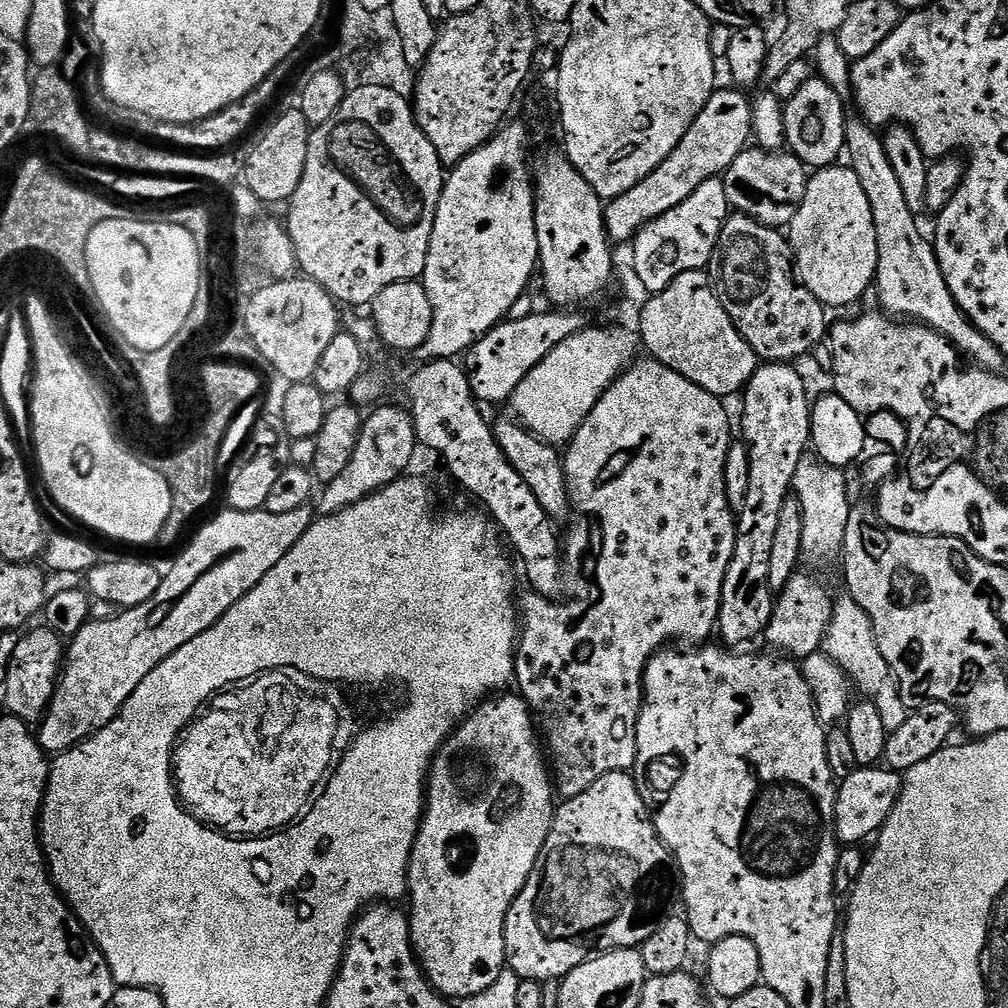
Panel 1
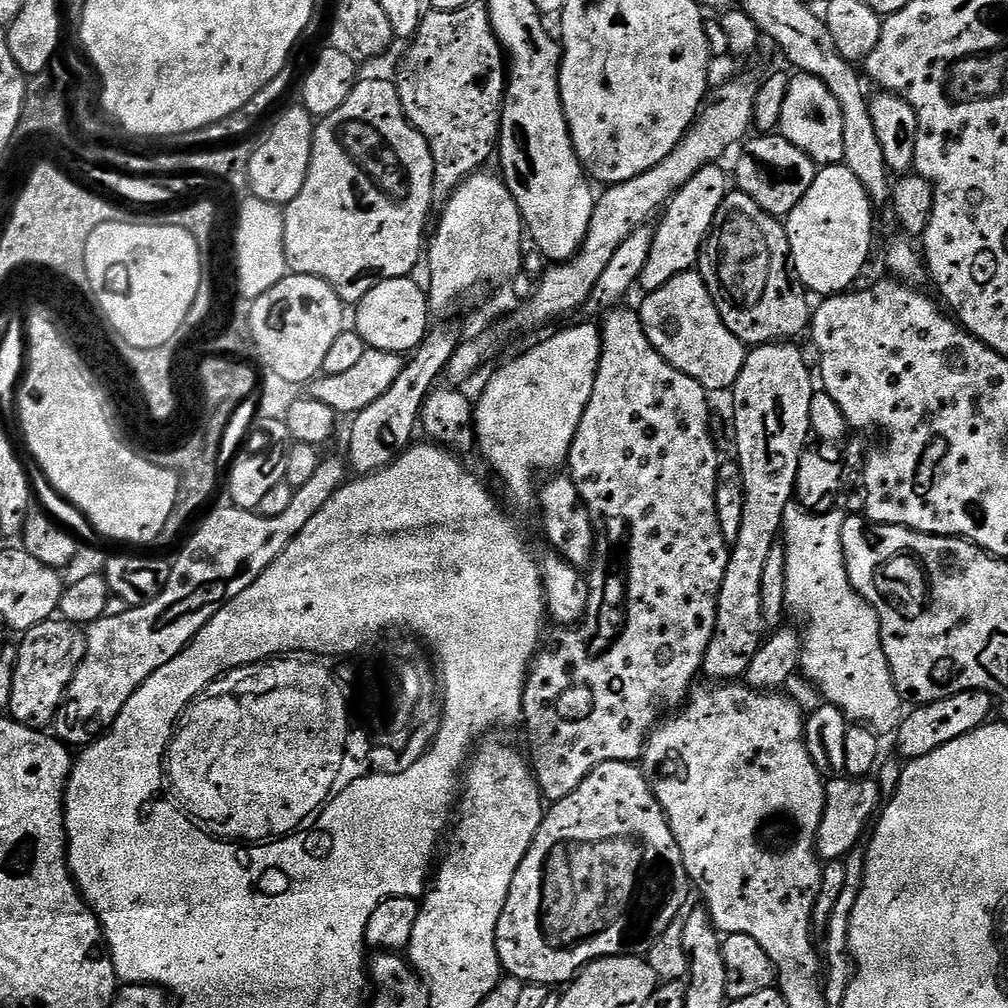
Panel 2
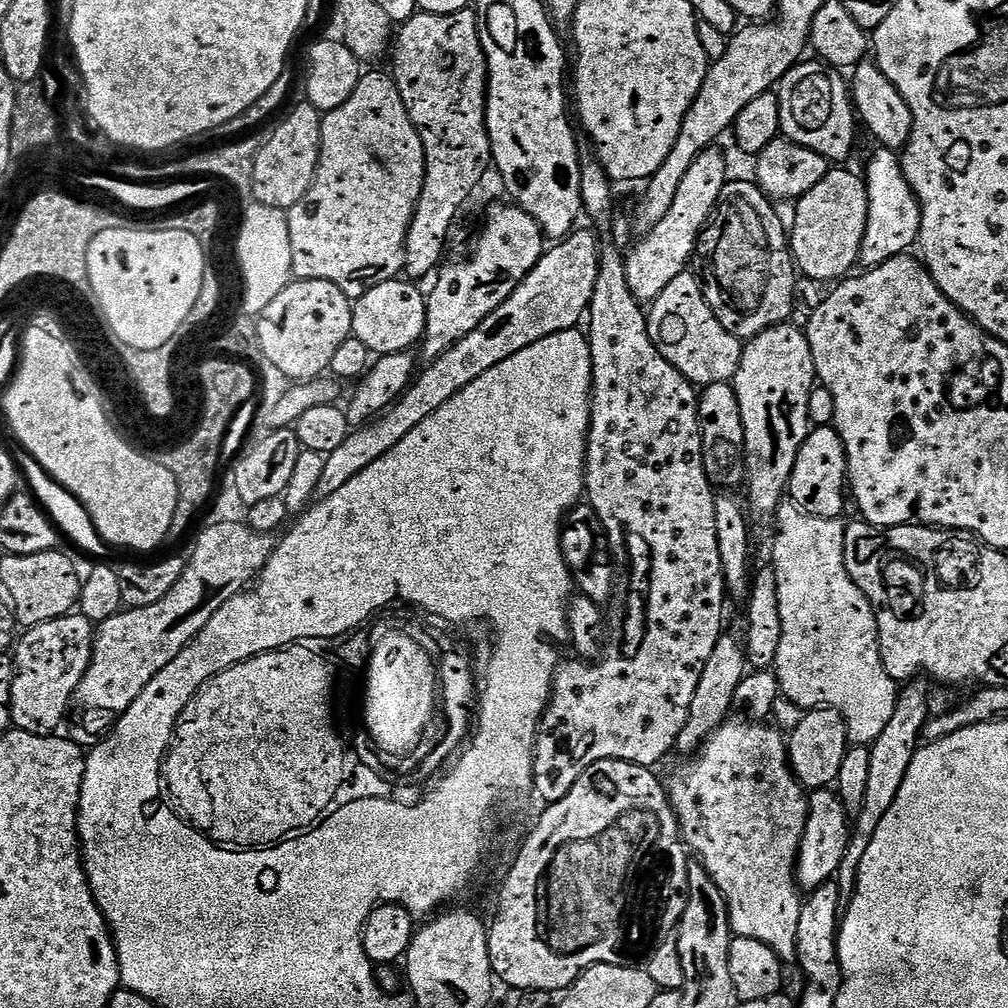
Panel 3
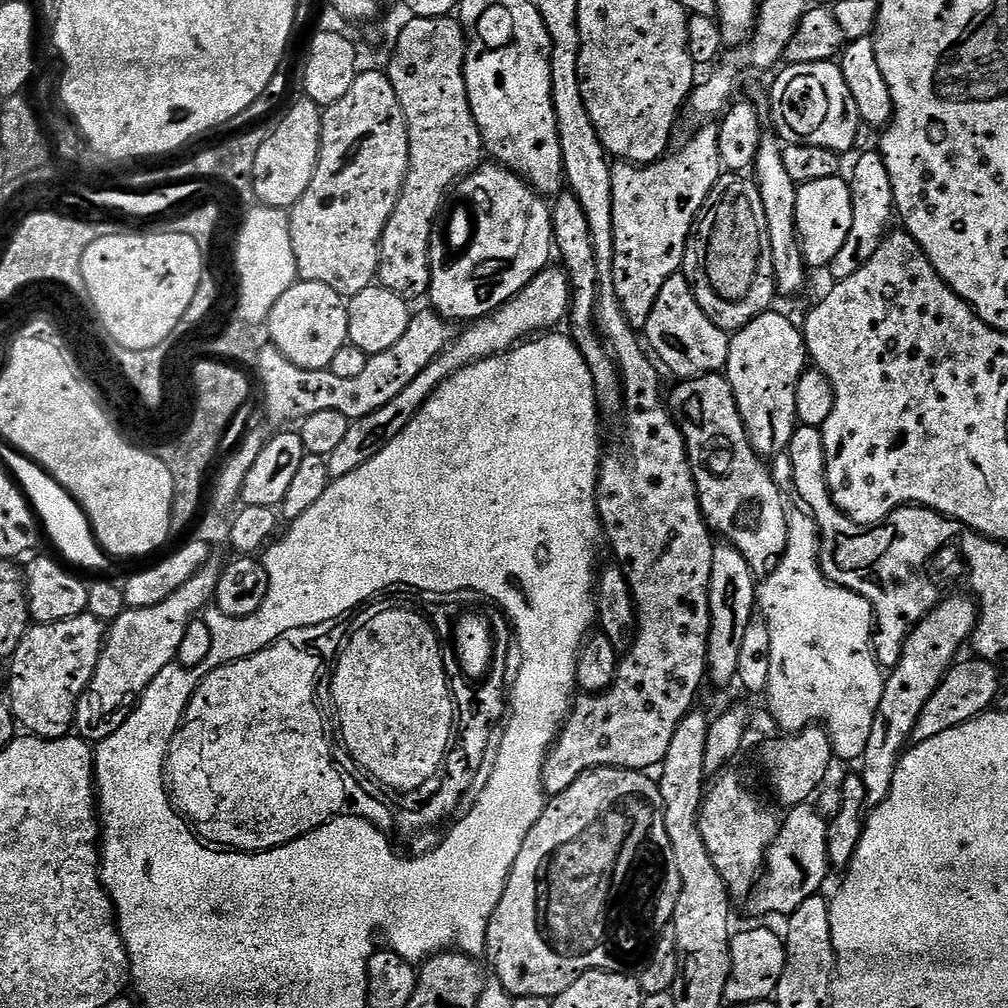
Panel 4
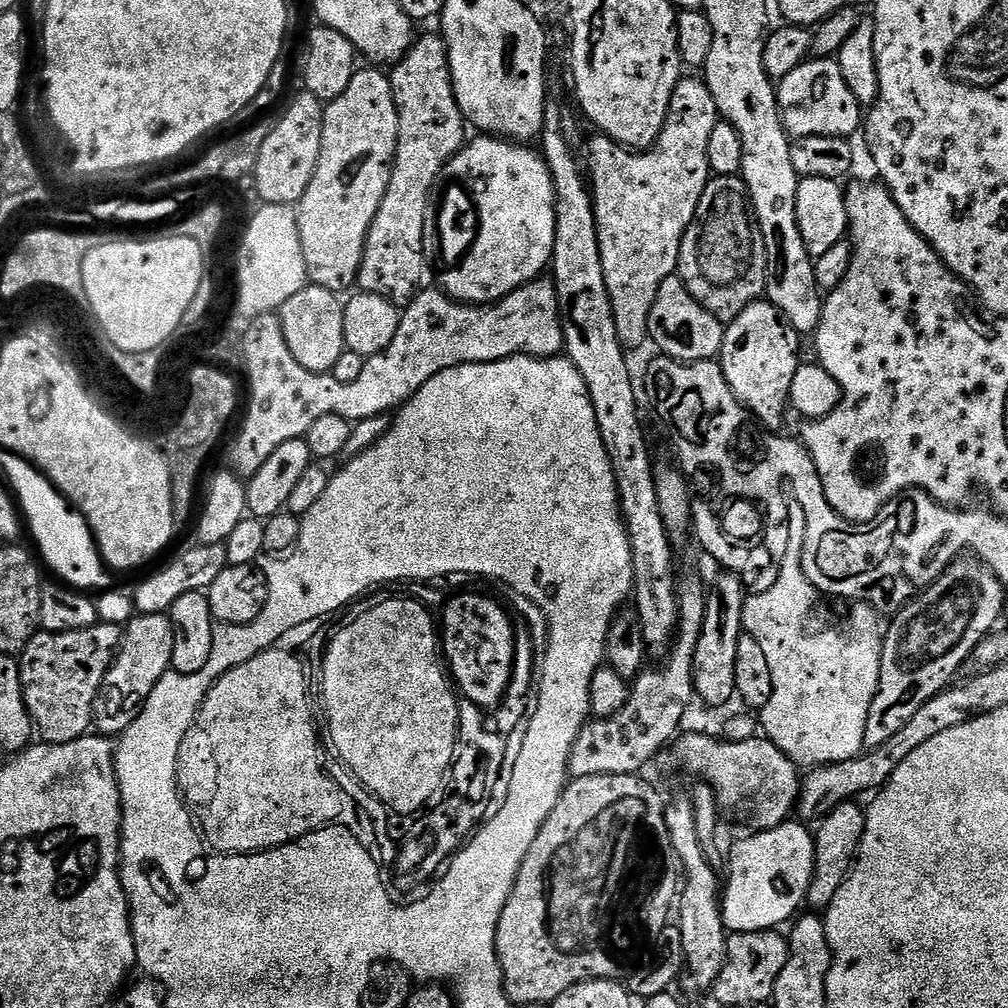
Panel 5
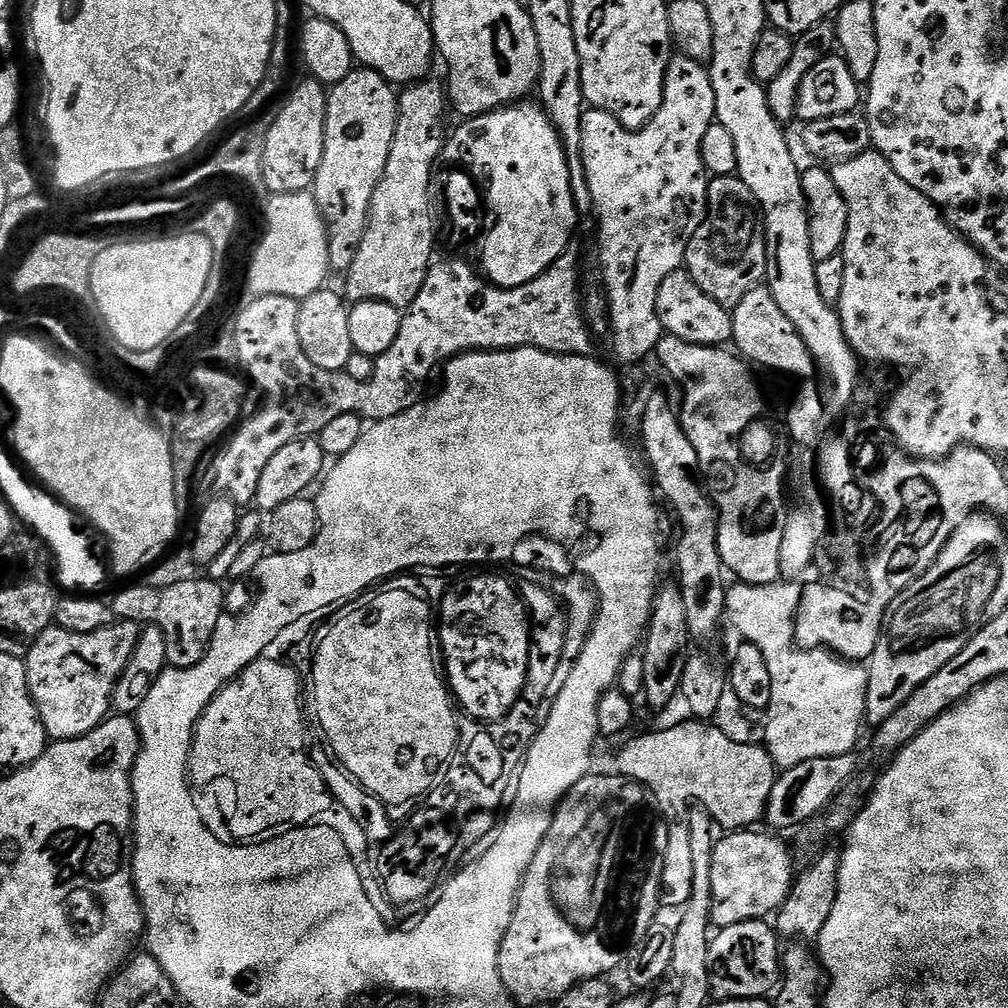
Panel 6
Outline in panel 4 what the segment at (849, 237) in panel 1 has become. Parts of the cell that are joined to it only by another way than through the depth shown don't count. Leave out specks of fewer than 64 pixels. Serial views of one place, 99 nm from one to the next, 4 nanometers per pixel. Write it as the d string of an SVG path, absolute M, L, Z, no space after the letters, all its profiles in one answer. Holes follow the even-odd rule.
M843 175L818 178L818 182L806 182L796 189L796 233L805 265L809 269L827 269L834 262L838 250L850 234L850 222L854 222L854 210L850 198L850 186Z

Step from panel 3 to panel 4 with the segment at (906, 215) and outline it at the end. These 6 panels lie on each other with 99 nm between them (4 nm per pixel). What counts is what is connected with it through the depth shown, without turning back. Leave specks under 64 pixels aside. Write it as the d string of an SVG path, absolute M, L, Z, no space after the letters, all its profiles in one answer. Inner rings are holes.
M879 151L864 152L853 162L852 176L850 175L848 185L854 222L850 222L850 234L830 266L830 273L832 272L833 276L831 279L836 282L850 278L850 274L858 274L858 270L862 270L862 266L866 266L866 262L874 258L874 250L882 246L884 237L893 227L896 212L894 186L890 186L890 170L886 170L886 162Z

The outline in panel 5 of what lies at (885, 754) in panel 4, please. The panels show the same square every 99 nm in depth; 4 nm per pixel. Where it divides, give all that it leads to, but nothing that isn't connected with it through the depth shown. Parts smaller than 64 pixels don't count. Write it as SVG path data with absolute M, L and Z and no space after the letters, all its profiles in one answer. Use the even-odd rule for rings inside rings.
M968 554L963 558L955 560L947 570L941 574L938 579L930 585L929 588L923 589L914 599L908 601L899 612L891 617L892 625L887 628L882 636L882 647L880 649L880 681L878 682L878 690L874 702L870 706L870 718L866 718L866 734L864 735L864 743L869 749L882 746L882 742L890 742L890 738L894 738L894 734L898 734L898 730L902 730L906 726L906 722L910 722L910 718L914 718L914 714L918 714L918 710L922 710L922 706L926 702L930 702L930 698L934 698L938 693L943 692L945 688L953 683L954 677L952 675L957 671L958 673L963 669L964 659L967 658L971 652L976 649L978 642L982 642L985 636L989 635L997 627L996 624L1000 620L1000 615L1004 612L1004 596L1006 590L1000 584L1000 579L992 567L983 560L977 558L975 555Z

